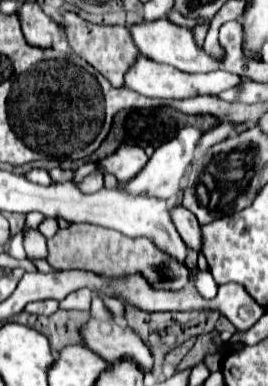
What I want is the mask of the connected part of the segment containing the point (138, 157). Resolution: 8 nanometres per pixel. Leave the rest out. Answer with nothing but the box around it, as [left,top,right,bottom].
[97,146,149,182]

